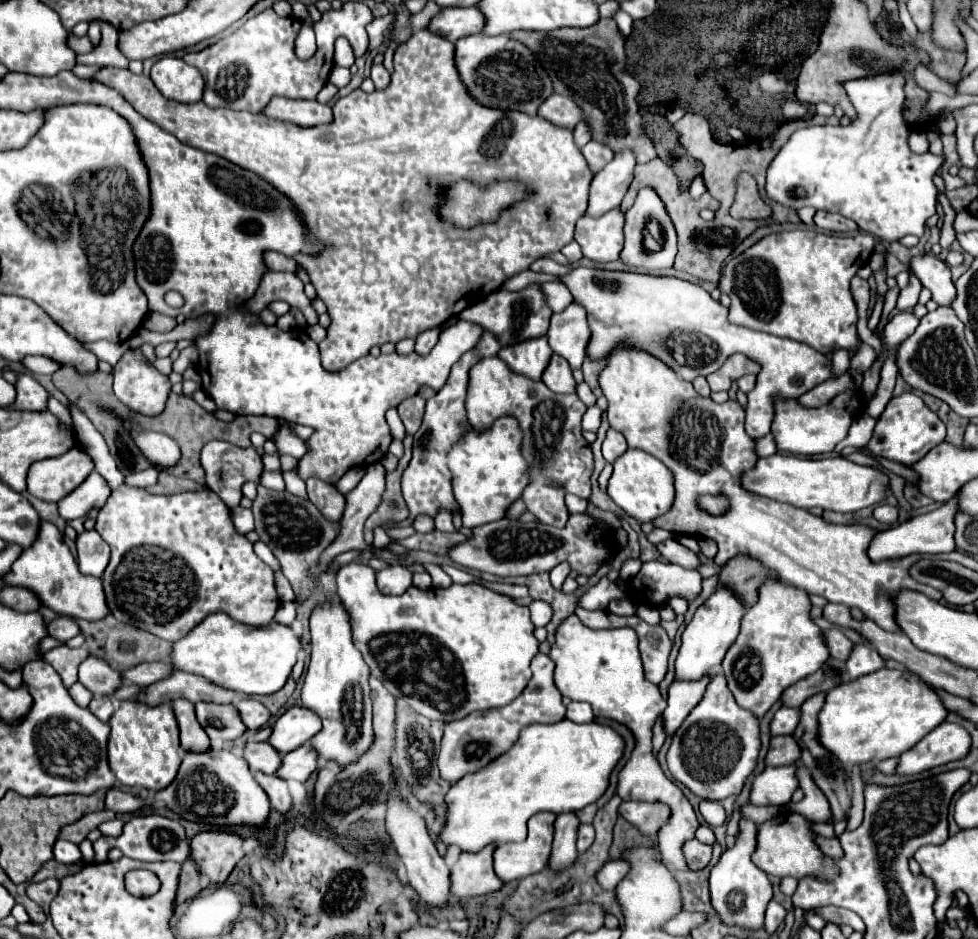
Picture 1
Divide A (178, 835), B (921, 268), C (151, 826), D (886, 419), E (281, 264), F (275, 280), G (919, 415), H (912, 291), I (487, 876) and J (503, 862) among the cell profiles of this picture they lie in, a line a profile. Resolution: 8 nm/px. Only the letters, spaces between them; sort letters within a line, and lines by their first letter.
A C
B
D G
E
F
H
I
J

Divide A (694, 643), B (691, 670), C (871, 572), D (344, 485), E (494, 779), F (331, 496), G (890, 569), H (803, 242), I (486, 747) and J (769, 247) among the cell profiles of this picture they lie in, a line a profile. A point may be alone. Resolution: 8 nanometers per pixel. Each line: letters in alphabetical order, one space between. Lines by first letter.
A B
C G
D
E
F
H J
I

